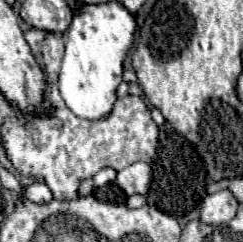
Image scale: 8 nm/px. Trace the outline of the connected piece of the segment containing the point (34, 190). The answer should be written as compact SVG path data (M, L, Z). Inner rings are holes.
M39 181L27 185L27 187L25 187L25 195L27 195L27 199L33 201L33 203L49 203L49 201L53 199L51 189L49 189L45 183L39 183Z

